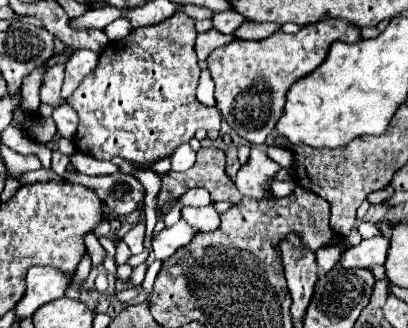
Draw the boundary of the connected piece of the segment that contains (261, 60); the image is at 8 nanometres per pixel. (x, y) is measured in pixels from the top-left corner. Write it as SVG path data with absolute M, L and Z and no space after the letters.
M329 18L317 24L303 26L297 34L285 34L281 28L263 40L233 40L207 58L215 82L217 108L227 124L253 144L263 144L273 134L277 120L283 114L285 96L293 82L313 72L327 56L329 46L335 40L357 42L361 40L357 26Z

